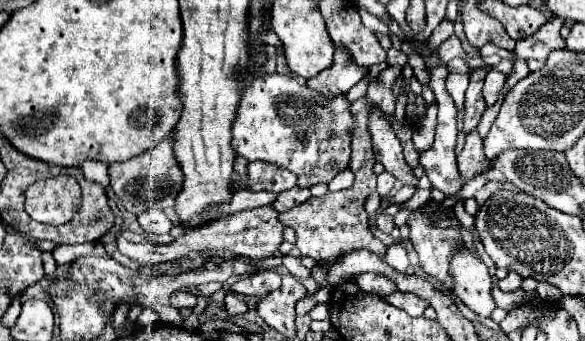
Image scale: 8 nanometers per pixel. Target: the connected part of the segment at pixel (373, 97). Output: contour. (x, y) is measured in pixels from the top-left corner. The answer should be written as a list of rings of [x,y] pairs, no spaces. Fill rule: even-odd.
[[[387,67],[379,75],[379,83],[371,83],[365,97],[357,99],[351,103],[351,113],[355,117],[355,131],[353,131],[353,145],[351,145],[351,171],[355,175],[355,183],[349,189],[337,191],[337,193],[325,193],[323,197],[311,197],[305,203],[299,203],[291,207],[289,211],[279,215],[279,221],[283,225],[289,225],[297,233],[295,247],[301,251],[301,255],[313,257],[315,261],[335,261],[345,253],[357,251],[357,249],[367,249],[379,257],[385,257],[387,245],[381,243],[373,233],[369,225],[369,215],[365,211],[365,201],[371,193],[375,193],[375,181],[377,175],[373,173],[375,165],[375,153],[371,145],[371,133],[367,133],[367,115],[371,115],[371,105],[387,117],[387,123],[391,125],[393,113],[395,113],[395,97],[391,93],[393,81],[399,77],[401,67]]]

